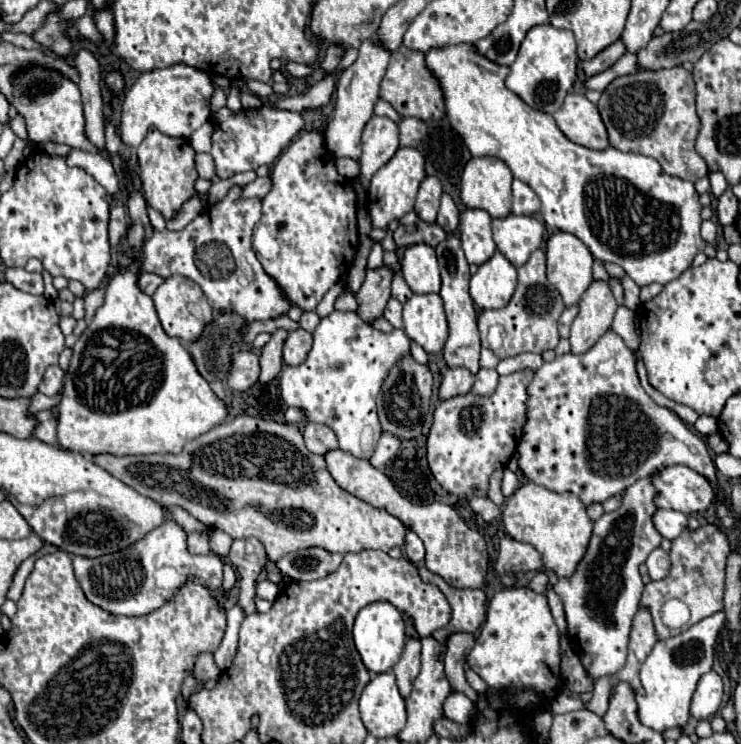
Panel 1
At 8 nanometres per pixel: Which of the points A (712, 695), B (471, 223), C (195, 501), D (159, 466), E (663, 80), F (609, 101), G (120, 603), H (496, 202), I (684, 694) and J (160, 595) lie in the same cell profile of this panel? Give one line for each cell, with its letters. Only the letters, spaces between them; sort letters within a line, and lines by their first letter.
A
B
C D
E F
G J
H
I

